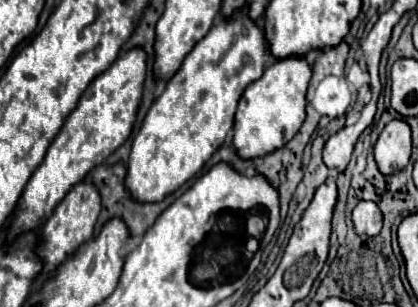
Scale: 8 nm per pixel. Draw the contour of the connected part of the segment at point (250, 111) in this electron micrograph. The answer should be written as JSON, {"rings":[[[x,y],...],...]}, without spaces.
{"rings":[[[303,55],[277,59],[265,69],[265,73],[257,81],[253,81],[245,89],[237,107],[235,135],[233,135],[233,145],[237,147],[237,153],[241,157],[247,159],[267,155],[295,137],[295,133],[305,121],[305,105],[307,105],[305,93],[311,73],[313,67]]]}

